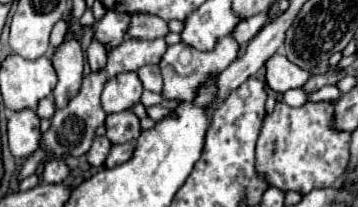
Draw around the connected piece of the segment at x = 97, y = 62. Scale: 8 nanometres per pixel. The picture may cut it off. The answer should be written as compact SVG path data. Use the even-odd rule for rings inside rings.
M92 40L92 44L90 44L88 50L86 50L86 56L88 56L88 64L90 64L92 70L104 68L104 62L106 62L106 48L104 48L104 44L100 44L98 40Z

